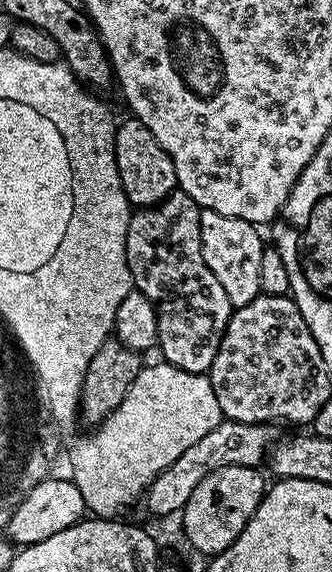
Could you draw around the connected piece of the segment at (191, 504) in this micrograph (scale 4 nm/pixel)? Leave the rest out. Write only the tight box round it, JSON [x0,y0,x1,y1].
[182,467,266,555]

